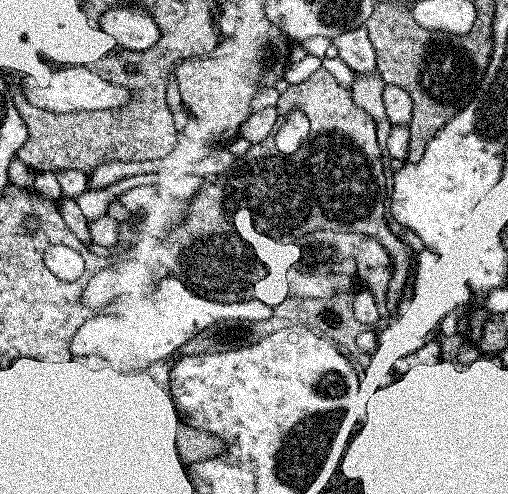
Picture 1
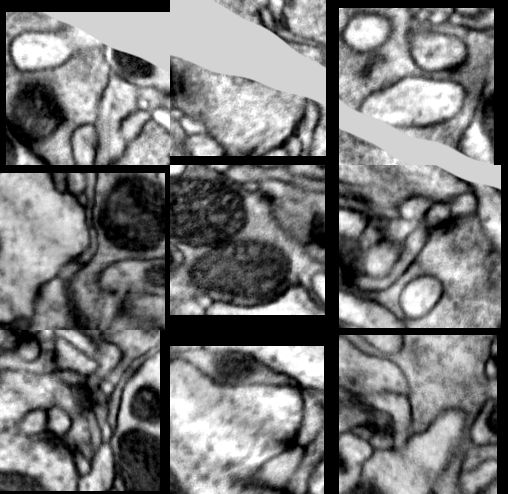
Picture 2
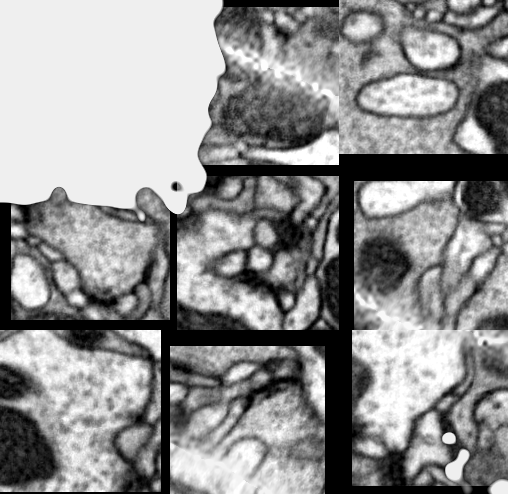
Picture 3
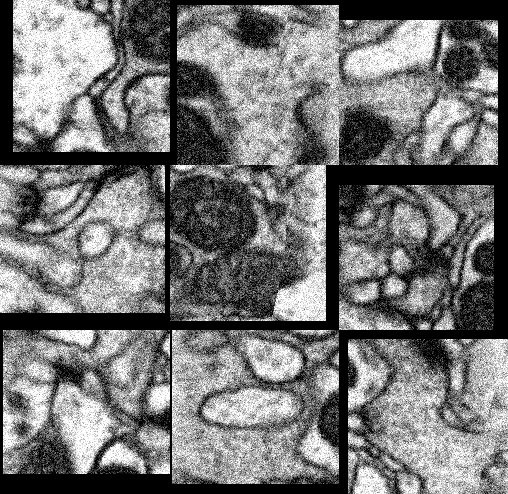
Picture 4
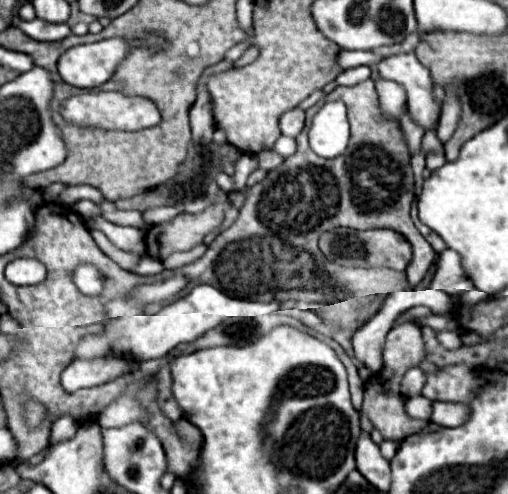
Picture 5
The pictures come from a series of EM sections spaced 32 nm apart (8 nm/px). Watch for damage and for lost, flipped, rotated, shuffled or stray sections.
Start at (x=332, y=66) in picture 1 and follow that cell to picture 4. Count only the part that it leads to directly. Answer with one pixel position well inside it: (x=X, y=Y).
(x=461, y=136)

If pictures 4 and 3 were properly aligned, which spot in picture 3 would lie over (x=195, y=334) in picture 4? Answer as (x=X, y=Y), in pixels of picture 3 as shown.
(x=351, y=22)

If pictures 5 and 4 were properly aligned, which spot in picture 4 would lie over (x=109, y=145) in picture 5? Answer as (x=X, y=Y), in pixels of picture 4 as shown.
(x=252, y=441)

